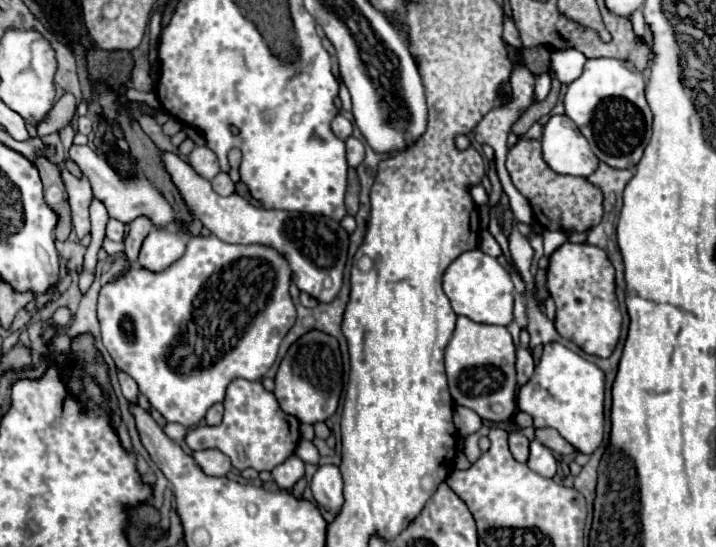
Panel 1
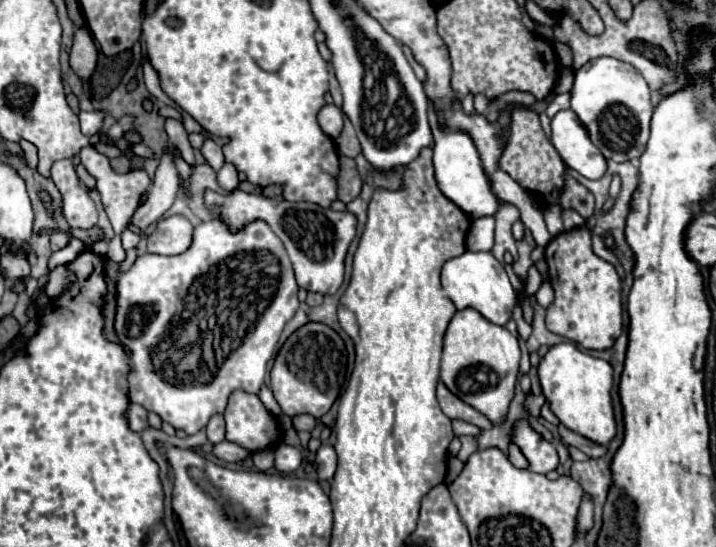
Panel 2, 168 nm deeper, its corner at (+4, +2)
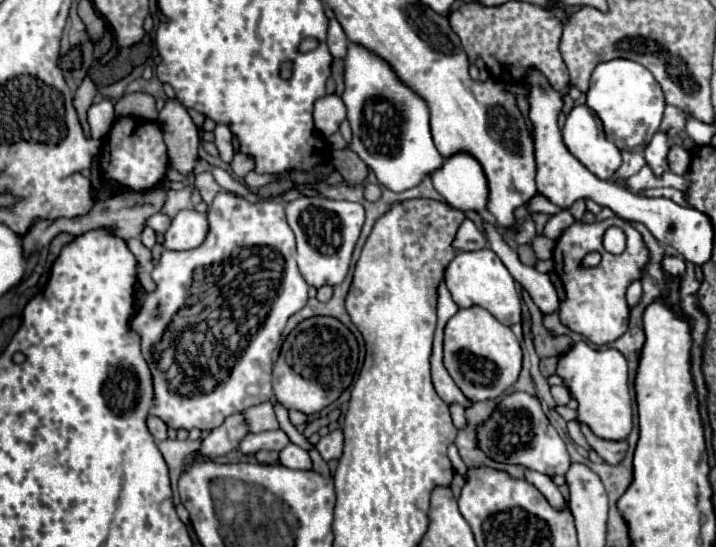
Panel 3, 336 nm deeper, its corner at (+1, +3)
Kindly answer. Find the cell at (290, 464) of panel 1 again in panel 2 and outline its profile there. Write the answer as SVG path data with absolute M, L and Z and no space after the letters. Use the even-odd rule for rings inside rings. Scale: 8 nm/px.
M278 445L274 449L276 453L276 463L274 467L280 471L280 473L294 473L300 463L302 463L302 455L296 447L290 447L290 445Z

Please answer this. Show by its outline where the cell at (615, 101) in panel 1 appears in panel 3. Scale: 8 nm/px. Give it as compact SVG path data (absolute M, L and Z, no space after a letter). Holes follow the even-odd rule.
M617 58L611 62L601 62L591 74L591 84L585 96L587 96L587 106L593 108L603 120L607 138L619 150L641 152L661 126L665 110L663 90L659 82L653 78L653 74L645 66L633 60Z

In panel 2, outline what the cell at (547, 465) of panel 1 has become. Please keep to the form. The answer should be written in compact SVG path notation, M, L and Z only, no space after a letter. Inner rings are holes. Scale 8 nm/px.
M518 421L512 433L512 441L522 449L524 457L530 463L530 471L534 473L548 473L558 467L558 453L556 447L542 439L526 421Z

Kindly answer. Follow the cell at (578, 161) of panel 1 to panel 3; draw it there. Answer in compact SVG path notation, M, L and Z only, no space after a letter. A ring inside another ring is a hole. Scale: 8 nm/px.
M585 104L575 106L571 110L571 114L567 116L567 122L563 126L563 140L565 140L565 146L569 148L569 152L601 180L611 180L613 174L617 172L617 168L623 162L621 160L621 150L611 140L607 140L597 114Z

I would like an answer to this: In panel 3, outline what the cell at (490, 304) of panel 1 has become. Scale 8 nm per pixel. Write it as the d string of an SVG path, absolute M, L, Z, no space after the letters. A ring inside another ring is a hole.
M491 248L475 252L459 252L445 270L445 284L459 308L481 306L489 310L505 326L521 322L521 294L515 286L513 276Z

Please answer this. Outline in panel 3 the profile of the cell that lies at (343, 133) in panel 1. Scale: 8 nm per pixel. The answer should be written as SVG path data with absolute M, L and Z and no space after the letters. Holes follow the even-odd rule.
M337 94L323 96L315 102L313 106L313 120L315 120L315 130L323 136L329 138L339 130L339 124L345 120L345 104Z

